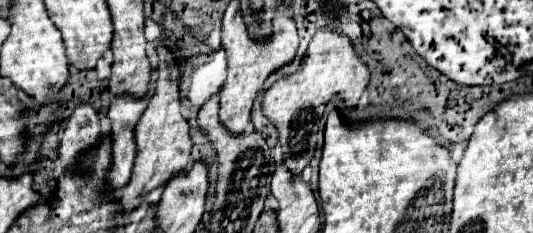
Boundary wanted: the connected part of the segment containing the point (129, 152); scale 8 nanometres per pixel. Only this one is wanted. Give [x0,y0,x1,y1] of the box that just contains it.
[108,71,158,189]

